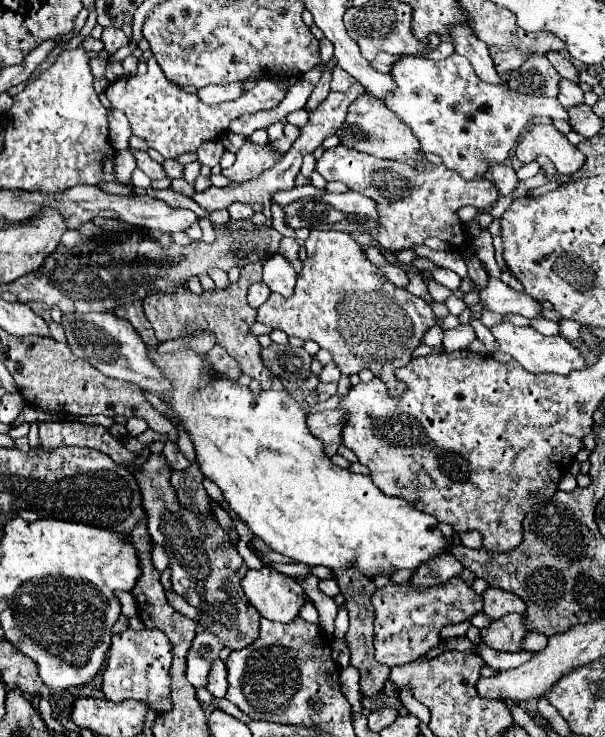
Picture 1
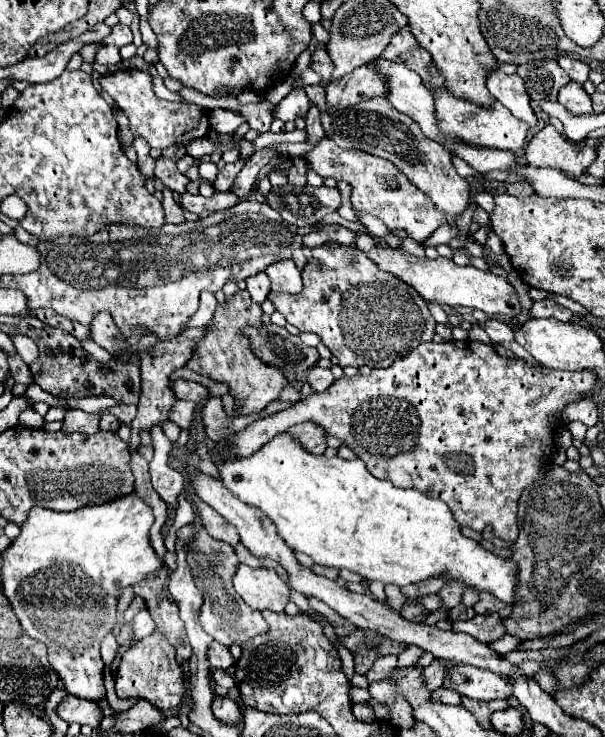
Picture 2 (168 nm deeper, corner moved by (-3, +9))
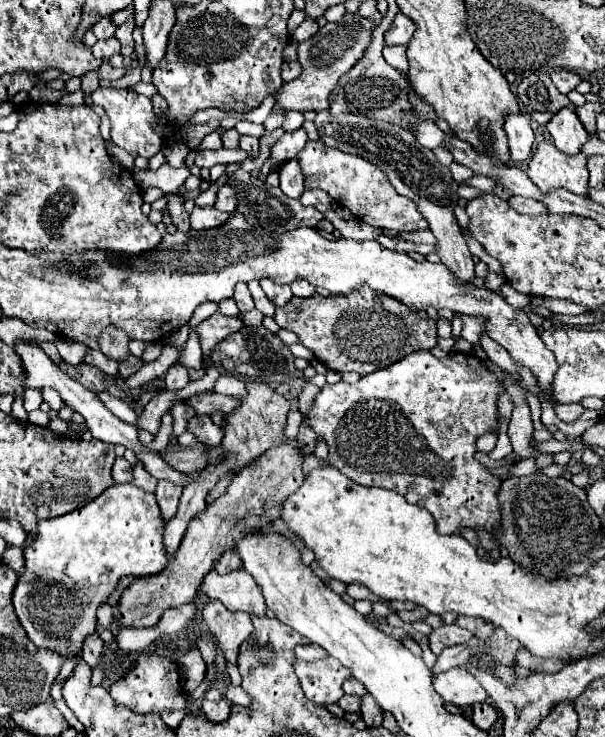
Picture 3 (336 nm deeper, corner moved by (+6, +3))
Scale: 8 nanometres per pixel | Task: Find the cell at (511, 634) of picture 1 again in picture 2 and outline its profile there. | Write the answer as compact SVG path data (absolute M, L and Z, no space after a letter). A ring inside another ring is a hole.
M476 615L468 621L454 621L452 631L464 631L478 641L492 643L504 635L504 625L500 621L500 615Z

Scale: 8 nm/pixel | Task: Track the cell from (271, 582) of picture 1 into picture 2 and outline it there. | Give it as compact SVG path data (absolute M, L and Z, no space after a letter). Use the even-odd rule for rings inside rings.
M238 565L232 583L244 603L258 611L270 609L280 613L290 601L290 589L274 569L252 569L248 565Z

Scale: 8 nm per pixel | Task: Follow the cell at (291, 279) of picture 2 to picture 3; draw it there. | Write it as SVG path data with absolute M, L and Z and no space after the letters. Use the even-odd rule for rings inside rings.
M263 279L259 283L261 283L261 289L265 291L265 295L269 297L269 301L273 301L277 307L287 305L291 301L291 297L293 297L289 285L277 285L277 283L267 281L267 279Z

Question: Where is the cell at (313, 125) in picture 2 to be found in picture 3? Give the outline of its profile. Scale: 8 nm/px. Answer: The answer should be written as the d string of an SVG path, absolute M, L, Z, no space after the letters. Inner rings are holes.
M297 157L295 159L289 159L287 163L281 165L279 169L279 181L281 181L281 191L287 195L287 197L301 197L301 193L305 191L305 183L303 183L303 173L299 169L299 161Z

